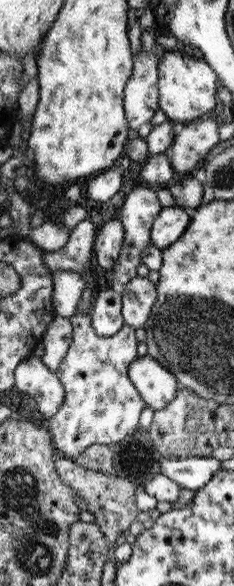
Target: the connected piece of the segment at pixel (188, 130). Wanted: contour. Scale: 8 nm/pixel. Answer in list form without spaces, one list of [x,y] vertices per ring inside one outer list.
[[[214,116],[181,124],[173,138],[171,166],[180,176],[190,173],[196,164],[218,144],[218,124]]]

